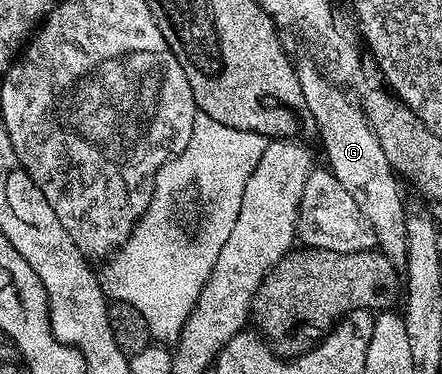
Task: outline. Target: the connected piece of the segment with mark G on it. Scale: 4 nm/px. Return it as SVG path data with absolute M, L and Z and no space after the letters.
M316 64L297 65L297 78L299 87L303 87L303 99L307 99L307 107L317 124L317 133L321 137L321 145L325 148L327 168L334 177L343 183L344 190L355 199L356 206L366 217L367 223L373 228L376 237L376 248L391 259L394 265L404 266L407 257L407 223L405 222L407 207L401 198L401 189L397 186L398 174L391 167L387 155L383 155L383 147L379 147L379 139L375 131L369 126L365 111L356 100L353 101L344 93L346 90L340 84L334 83Z

